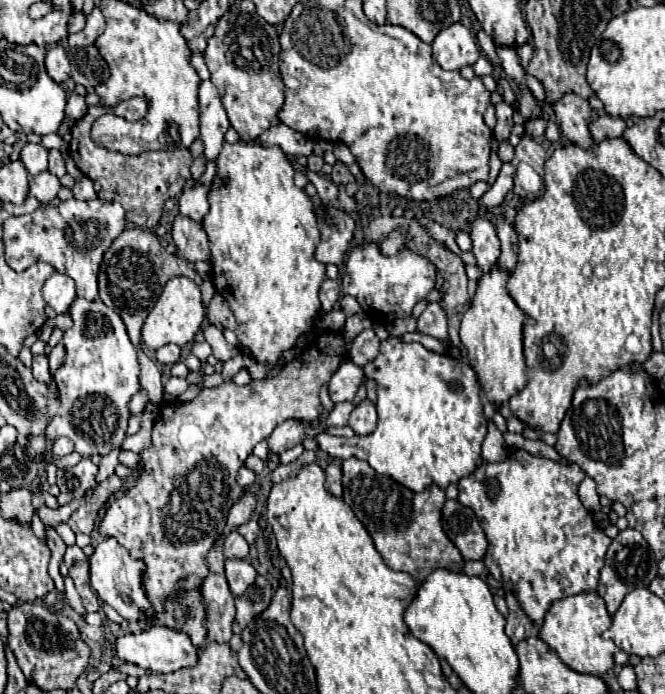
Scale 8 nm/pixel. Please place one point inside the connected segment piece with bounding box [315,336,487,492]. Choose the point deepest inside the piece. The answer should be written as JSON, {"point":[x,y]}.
{"point":[431,424]}

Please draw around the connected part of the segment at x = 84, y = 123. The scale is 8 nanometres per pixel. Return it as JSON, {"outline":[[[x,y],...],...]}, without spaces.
{"outline":[[[131,98],[125,102],[119,102],[113,108],[95,105],[87,110],[87,114],[75,122],[71,128],[71,142],[69,142],[69,154],[75,160],[77,168],[89,176],[91,180],[97,180],[101,184],[101,192],[97,194],[103,200],[115,200],[121,202],[121,206],[127,212],[127,220],[133,222],[139,228],[153,230],[159,224],[159,218],[163,214],[163,204],[167,198],[175,198],[181,194],[185,186],[185,174],[191,174],[189,168],[193,164],[193,156],[187,148],[172,148],[171,150],[157,150],[157,152],[143,152],[139,156],[125,156],[107,148],[101,148],[91,140],[91,126],[93,122],[103,114],[115,114],[125,116],[125,120],[141,120],[145,116],[145,98]]]}

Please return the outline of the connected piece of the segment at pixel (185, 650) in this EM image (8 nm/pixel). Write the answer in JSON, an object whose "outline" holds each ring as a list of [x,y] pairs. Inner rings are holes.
{"outline":[[[153,626],[141,634],[127,634],[117,640],[117,656],[121,660],[137,664],[151,672],[159,672],[159,674],[169,674],[169,672],[177,672],[181,668],[195,666],[195,662],[199,662],[197,652],[199,650],[193,646],[193,642],[191,642],[191,638],[187,638],[187,634],[183,634],[181,630],[171,630],[167,626]]]}

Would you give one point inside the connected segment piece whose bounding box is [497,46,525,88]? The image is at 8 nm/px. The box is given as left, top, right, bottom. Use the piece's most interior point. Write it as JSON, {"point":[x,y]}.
{"point":[508,56]}

